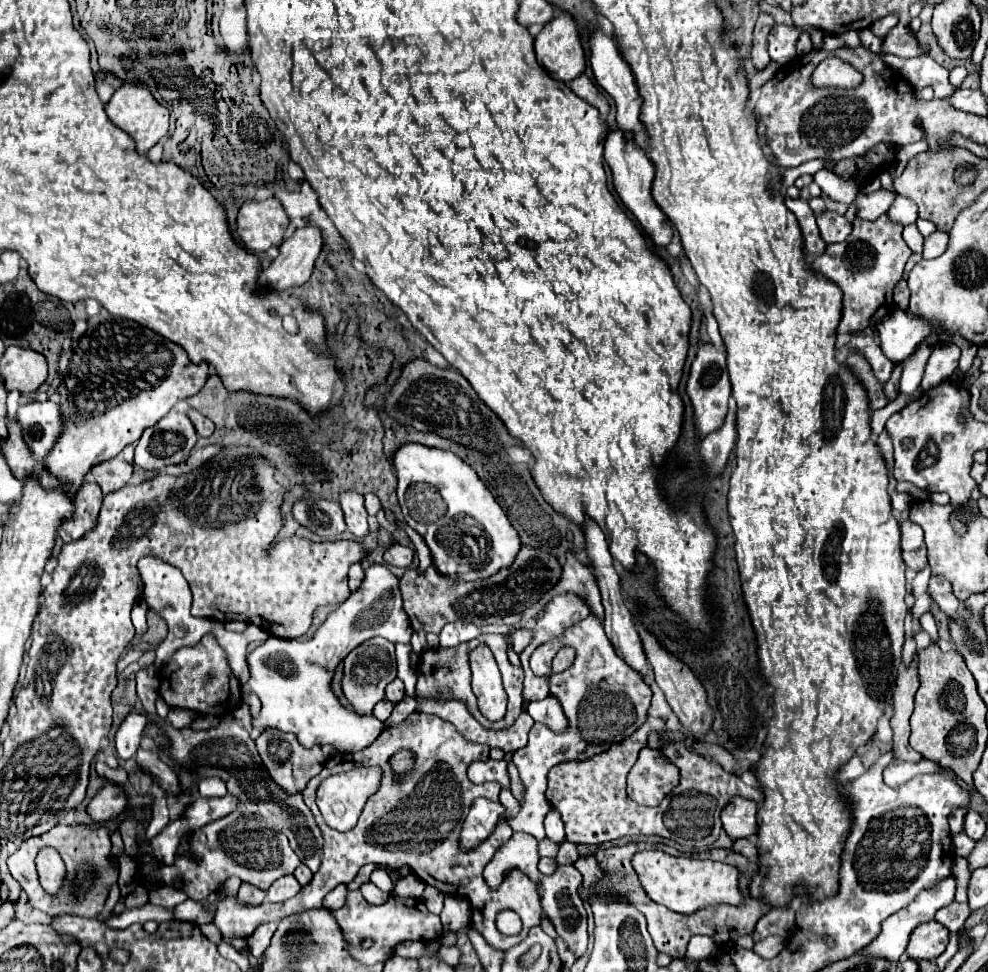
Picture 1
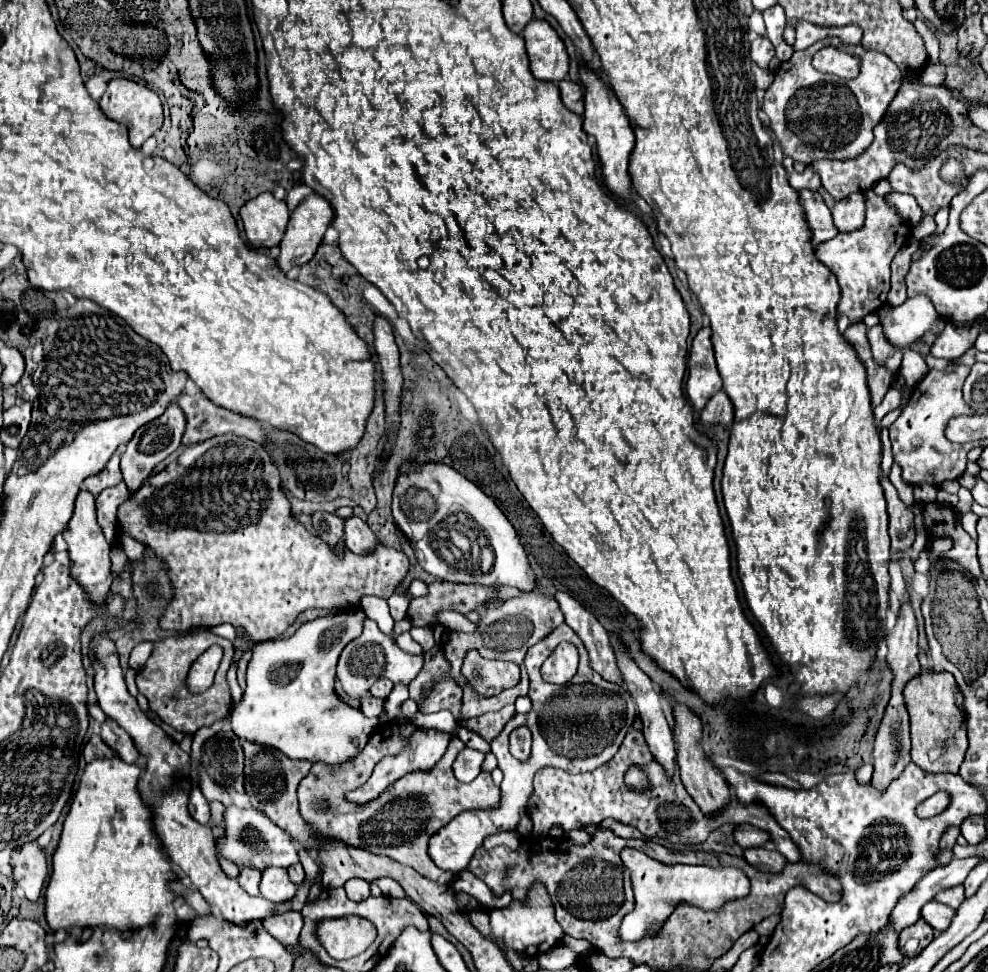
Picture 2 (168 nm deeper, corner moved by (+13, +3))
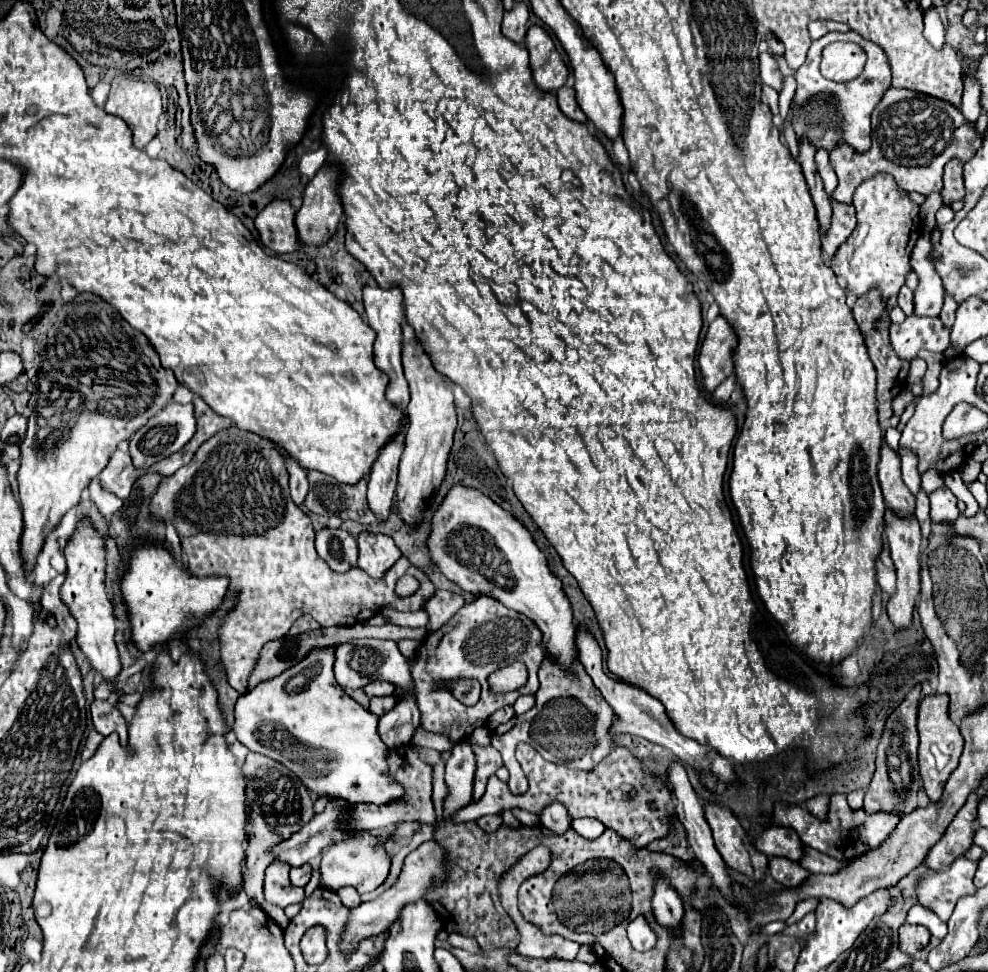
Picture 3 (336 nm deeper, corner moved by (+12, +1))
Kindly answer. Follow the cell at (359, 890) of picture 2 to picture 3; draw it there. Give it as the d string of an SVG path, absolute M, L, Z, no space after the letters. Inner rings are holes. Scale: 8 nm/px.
M342 887L342 889L338 889L338 895L346 907L358 907L358 903L362 903L360 895L354 887Z

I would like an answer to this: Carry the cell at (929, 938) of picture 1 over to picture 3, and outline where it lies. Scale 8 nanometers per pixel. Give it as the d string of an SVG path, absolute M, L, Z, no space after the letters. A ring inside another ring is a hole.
M902 925L900 927L900 951L906 955L916 955L930 943L930 931L922 925Z

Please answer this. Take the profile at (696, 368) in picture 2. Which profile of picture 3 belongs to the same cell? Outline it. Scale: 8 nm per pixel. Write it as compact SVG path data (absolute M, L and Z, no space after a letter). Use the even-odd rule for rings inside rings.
M716 317L708 327L706 339L702 341L698 355L702 385L706 393L712 393L722 381L726 381L734 373L732 365L734 345L736 345L734 331L722 317Z

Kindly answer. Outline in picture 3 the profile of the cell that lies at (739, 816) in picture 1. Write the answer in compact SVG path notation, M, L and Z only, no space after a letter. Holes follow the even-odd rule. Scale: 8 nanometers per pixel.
M770 827L766 829L760 839L754 841L754 847L768 855L768 857L774 857L774 855L780 855L780 857L788 857L788 859L794 859L798 861L802 857L802 843L798 839L798 835L794 835L794 831L786 829L786 827Z

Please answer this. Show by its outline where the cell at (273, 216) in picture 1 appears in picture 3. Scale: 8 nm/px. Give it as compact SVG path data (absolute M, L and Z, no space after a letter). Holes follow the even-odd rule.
M274 199L256 215L254 225L264 247L272 249L278 255L300 249L294 227L294 213L296 211L292 211L292 205L288 201Z

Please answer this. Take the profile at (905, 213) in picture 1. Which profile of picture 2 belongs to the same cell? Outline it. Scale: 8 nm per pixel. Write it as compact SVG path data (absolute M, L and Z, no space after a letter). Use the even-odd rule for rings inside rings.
M891 193L885 196L885 200L892 207L897 207L899 215L907 221L907 223L913 223L917 225L923 217L923 211L921 207L917 205L915 197L913 195L907 195L907 193Z

